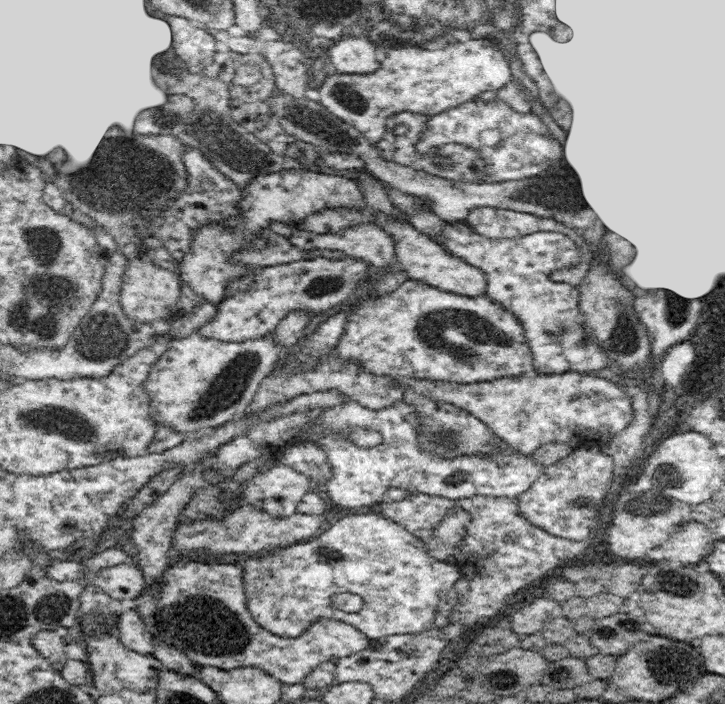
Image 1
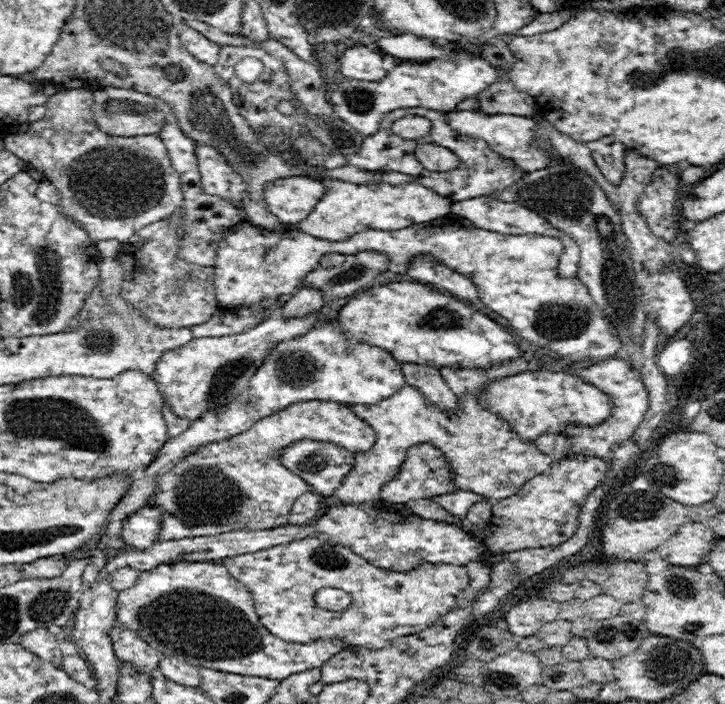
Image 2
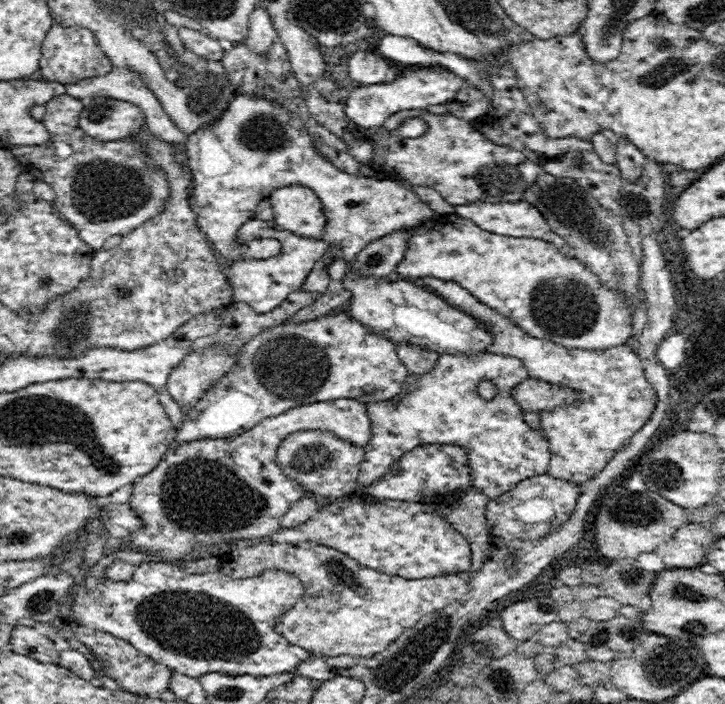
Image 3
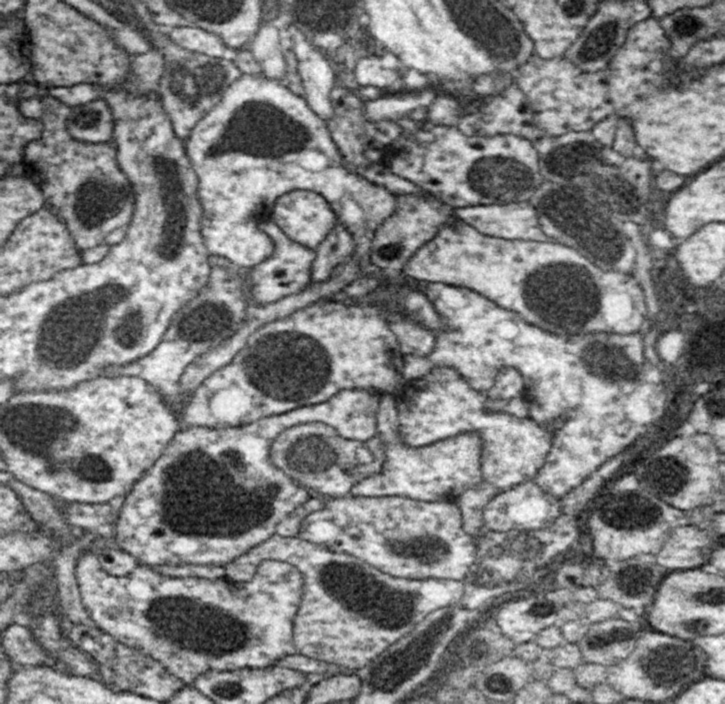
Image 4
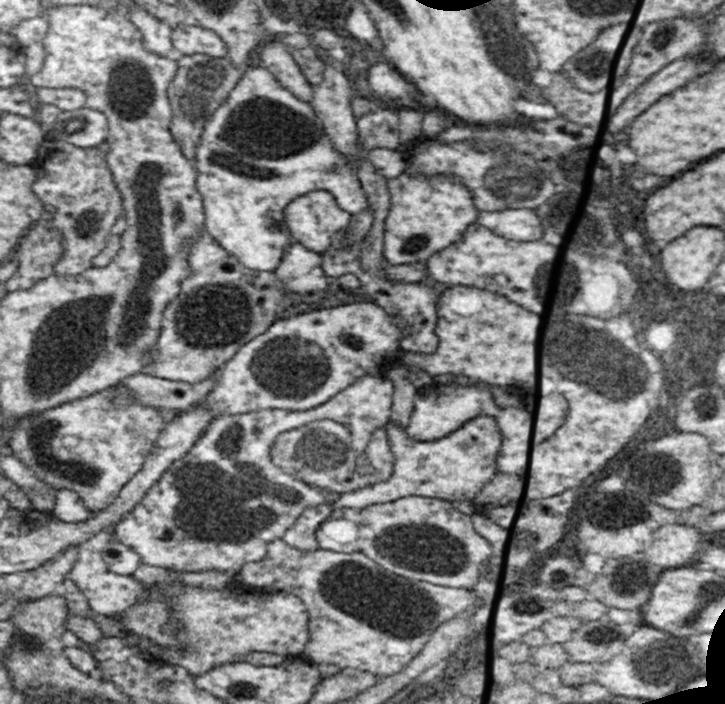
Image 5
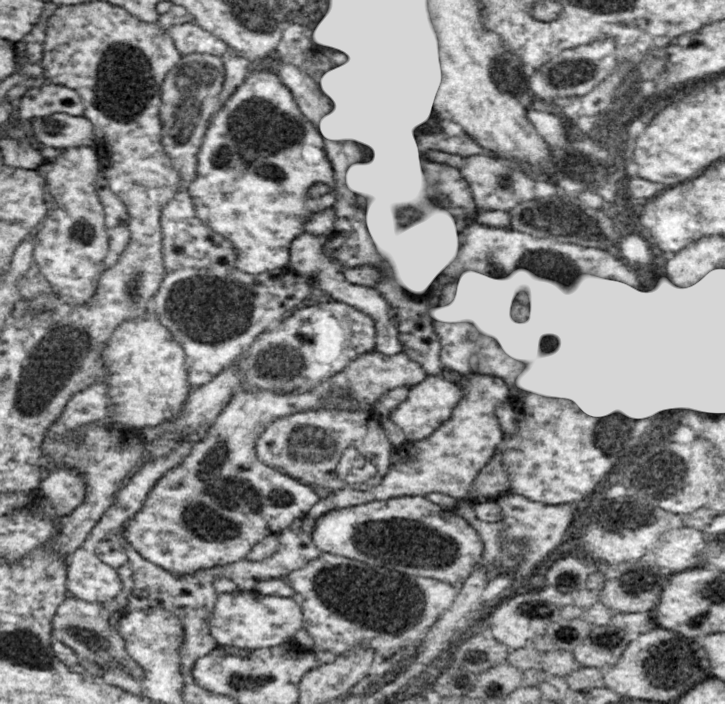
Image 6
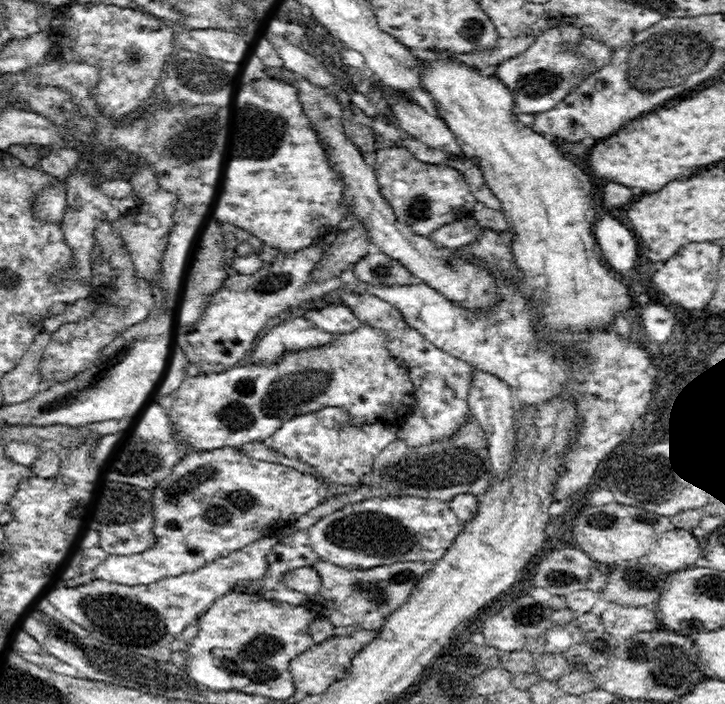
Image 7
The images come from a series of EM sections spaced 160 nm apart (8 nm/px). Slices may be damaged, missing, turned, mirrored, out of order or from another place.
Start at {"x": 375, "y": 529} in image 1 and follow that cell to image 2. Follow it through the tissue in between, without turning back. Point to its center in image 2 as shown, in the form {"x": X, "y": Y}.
{"x": 283, "y": 581}

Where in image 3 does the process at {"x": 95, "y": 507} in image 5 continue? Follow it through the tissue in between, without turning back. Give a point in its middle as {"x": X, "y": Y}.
{"x": 91, "y": 437}

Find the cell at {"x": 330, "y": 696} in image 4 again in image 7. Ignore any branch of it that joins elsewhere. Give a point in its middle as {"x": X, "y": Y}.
{"x": 326, "y": 663}

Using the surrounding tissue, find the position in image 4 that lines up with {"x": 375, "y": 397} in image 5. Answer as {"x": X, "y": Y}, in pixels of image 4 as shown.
{"x": 366, "y": 395}

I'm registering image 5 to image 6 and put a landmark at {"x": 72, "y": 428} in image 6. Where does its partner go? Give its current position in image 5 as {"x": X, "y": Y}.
{"x": 75, "y": 429}

